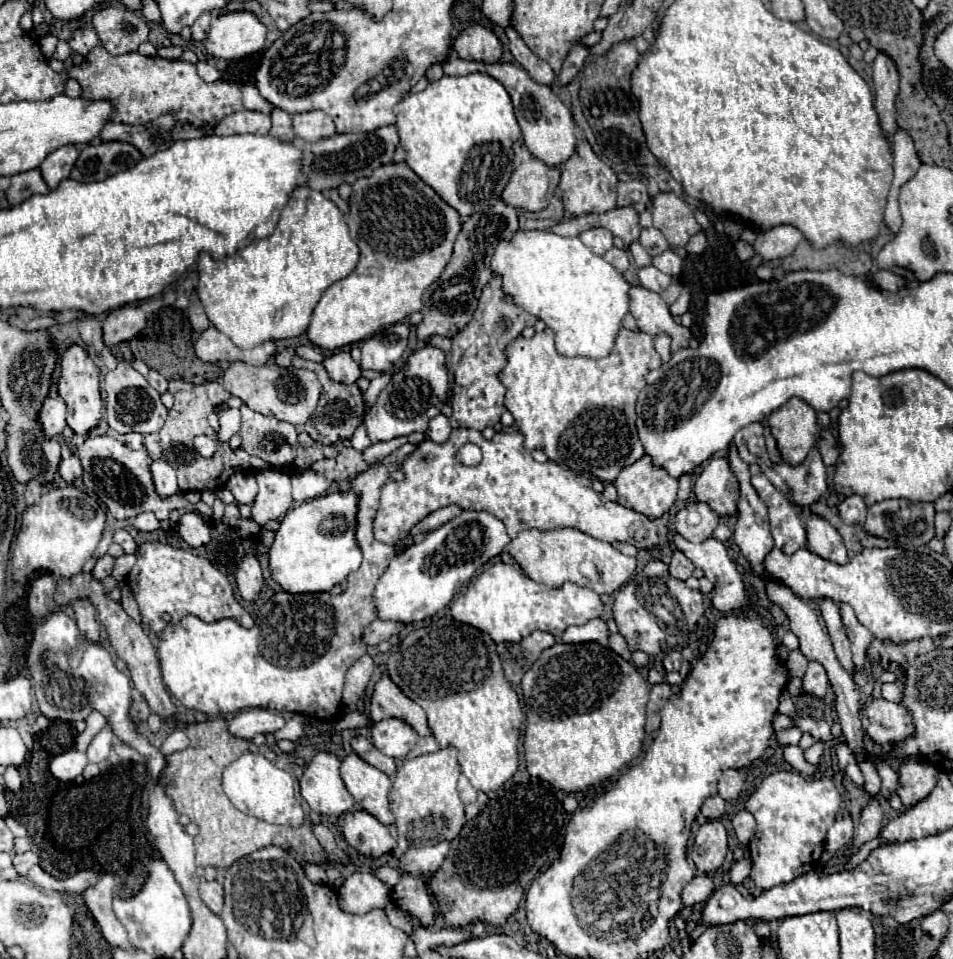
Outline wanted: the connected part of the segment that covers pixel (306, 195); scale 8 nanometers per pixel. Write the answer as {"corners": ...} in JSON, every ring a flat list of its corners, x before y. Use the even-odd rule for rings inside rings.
{"corners":[[297,189,289,205,281,211,275,233,267,239,251,241,245,249,225,259,211,259,207,253,199,255,199,285,197,295,205,313,221,333,225,333,237,347,253,349,263,341,299,337,311,321,311,313,319,303,323,291,335,281,347,277,359,261,359,247,349,235,343,213,323,193,313,189]]}

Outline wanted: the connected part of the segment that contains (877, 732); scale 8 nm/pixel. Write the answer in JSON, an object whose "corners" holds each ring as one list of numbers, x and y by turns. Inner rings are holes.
{"corners":[[873,699,863,711,863,729,879,745,901,743,915,733,913,717,903,705]]}

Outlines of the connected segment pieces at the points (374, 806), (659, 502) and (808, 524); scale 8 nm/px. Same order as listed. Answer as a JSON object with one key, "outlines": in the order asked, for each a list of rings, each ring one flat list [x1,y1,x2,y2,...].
{"outlines":[[[351,753,347,759,343,759,341,777,349,793,365,811,369,811,387,827,395,825,395,817,389,811,387,801,391,791,391,779,385,773,381,773,379,769,371,767,369,763,361,761,355,753]],[[643,455,641,461,635,461,633,465,621,469,619,477,615,479,615,487,617,487,619,505,633,509,637,513,643,513,649,519,659,519,665,511,669,511,675,505,675,499,677,499,677,479,669,477,663,469,653,467,647,455]],[[801,507,799,511,801,511,801,519,805,523,805,529,807,529,807,549,829,561,845,563,847,549,845,549,845,543,843,543,839,531,825,517,815,515,805,507]]]}

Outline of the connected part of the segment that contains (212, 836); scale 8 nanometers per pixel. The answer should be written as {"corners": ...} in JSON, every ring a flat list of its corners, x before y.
{"corners":[[221,717,207,721,207,723,193,725,191,745,187,749,177,751,177,753,167,757,167,767,161,773,161,783,165,787,167,797,173,801,175,811,179,815,187,815,191,819,191,823,195,823,199,827,199,835,195,837,197,865,199,867,227,869,237,859,241,859,241,857,245,857,261,847,269,847,269,845,279,845,287,851,295,851,307,863,327,863,327,853,313,835,313,825,309,821,309,815,307,815,305,823,297,829,277,827,277,825,269,825,257,817,249,817,231,805,231,801,225,797,225,793,221,789,221,773,243,751,263,753,271,763,289,771,295,777,299,777,303,771,301,767,297,767,293,763,291,755,279,757,269,747,261,749,253,741,233,737,227,731,227,721]]}

